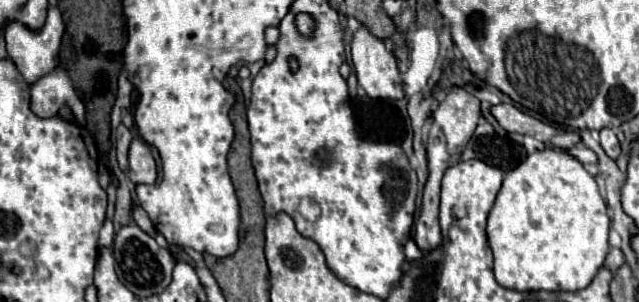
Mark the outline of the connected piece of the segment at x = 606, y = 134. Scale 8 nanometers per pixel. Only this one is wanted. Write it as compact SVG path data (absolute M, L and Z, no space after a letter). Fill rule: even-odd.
M603 128L603 130L601 130L601 140L599 140L599 142L601 142L605 154L607 154L609 158L617 160L617 156L621 154L621 144L619 144L619 140L617 140L617 136L615 136L615 132L613 132L611 128Z

